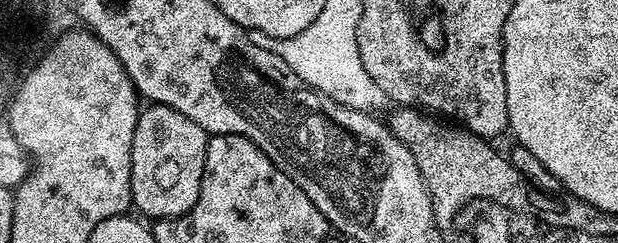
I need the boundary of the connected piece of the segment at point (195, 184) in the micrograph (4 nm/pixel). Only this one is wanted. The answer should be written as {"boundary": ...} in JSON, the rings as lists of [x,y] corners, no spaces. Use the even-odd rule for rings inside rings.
{"boundary":[[[156,104],[146,107],[137,115],[131,148],[133,206],[138,215],[149,220],[178,218],[188,214],[199,200],[210,135],[183,112],[175,112],[175,108]]]}

